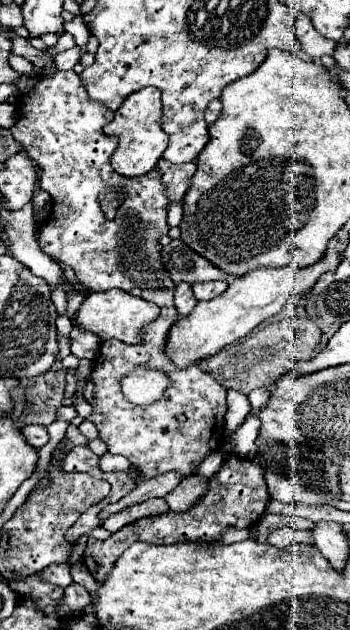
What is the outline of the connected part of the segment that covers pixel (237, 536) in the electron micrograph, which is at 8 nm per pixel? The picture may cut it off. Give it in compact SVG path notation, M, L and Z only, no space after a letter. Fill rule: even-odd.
M228 528L228 530L224 532L222 544L234 544L234 542L242 542L242 540L246 540L246 538L248 538L248 534L250 534L250 530L248 530L248 528L244 528L244 530L238 530L238 528Z

